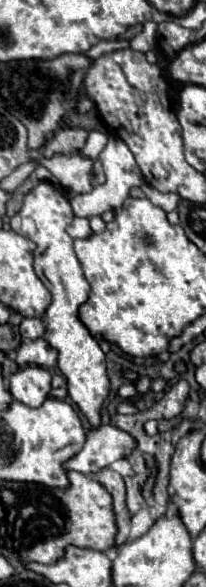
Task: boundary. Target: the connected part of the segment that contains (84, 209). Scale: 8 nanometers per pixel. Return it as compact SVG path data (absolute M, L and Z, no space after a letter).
M109 135L108 143L106 143L106 147L102 149L99 160L102 163L104 173L106 173L106 183L94 187L94 189L92 189L90 193L86 193L86 195L76 195L74 199L70 199L70 207L72 207L72 211L74 211L76 217L90 219L90 217L102 215L102 213L106 213L106 211L110 211L110 209L118 209L118 207L122 207L122 203L128 199L130 187L144 183L142 173L136 163L134 155L132 155L132 151L128 149L128 145L126 145L120 137Z

